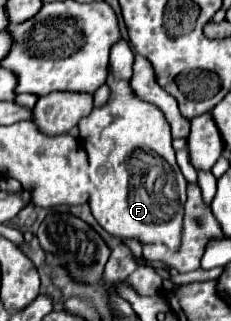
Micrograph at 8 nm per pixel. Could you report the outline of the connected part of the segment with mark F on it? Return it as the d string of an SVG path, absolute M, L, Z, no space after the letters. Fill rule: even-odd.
M124 38L110 50L106 84L112 96L106 106L94 108L80 120L80 138L90 158L90 208L96 222L114 238L136 238L144 244L166 244L178 248L186 204L186 178L176 164L170 126L162 112L132 96L128 80L132 76L134 54Z

